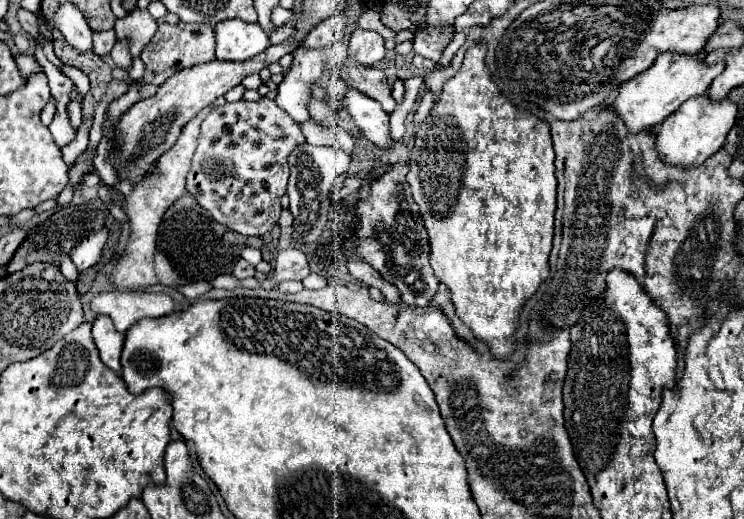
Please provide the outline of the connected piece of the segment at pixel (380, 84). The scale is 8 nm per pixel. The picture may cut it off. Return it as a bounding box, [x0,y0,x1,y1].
[332,60,396,114]

